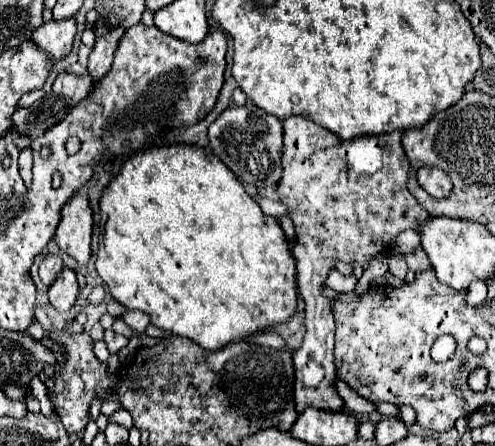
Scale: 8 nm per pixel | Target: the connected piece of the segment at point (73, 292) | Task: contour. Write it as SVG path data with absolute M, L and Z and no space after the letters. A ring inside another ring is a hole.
M68 267L62 269L62 273L58 275L58 279L50 285L48 289L48 299L50 305L58 311L68 311L74 307L76 299L78 299L78 279L76 273Z

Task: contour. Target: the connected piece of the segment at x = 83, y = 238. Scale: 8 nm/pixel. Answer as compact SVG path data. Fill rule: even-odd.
M74 195L62 209L62 219L56 229L56 243L64 253L74 257L78 265L90 259L92 243L92 207L86 195Z

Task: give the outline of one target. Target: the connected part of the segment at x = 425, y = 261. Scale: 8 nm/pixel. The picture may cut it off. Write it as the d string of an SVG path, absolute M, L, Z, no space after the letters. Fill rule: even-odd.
M418 247L416 251L412 251L412 253L408 253L406 255L406 263L408 263L408 269L412 269L412 271L426 271L426 269L430 269L430 259L428 259L428 255L424 255L426 251L422 251L422 247Z

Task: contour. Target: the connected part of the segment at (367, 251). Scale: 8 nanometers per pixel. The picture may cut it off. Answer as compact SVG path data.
M292 115L282 121L284 127L284 151L282 151L282 179L278 181L278 197L288 207L290 219L296 229L296 239L292 247L292 255L298 261L298 289L306 303L306 335L300 349L292 353L294 361L294 401L296 411L302 413L306 407L318 407L326 411L342 411L344 401L340 399L334 387L334 311L332 299L324 293L326 277L336 267L338 261L358 263L368 267L368 261L380 253L388 251L390 241L402 233L404 229L418 231L422 221L430 219L430 213L424 211L410 191L406 189L410 161L402 149L402 131L376 135L380 147L380 167L374 173L356 173L350 161L344 159L342 145L344 141L336 137L332 131L308 121L306 117Z

